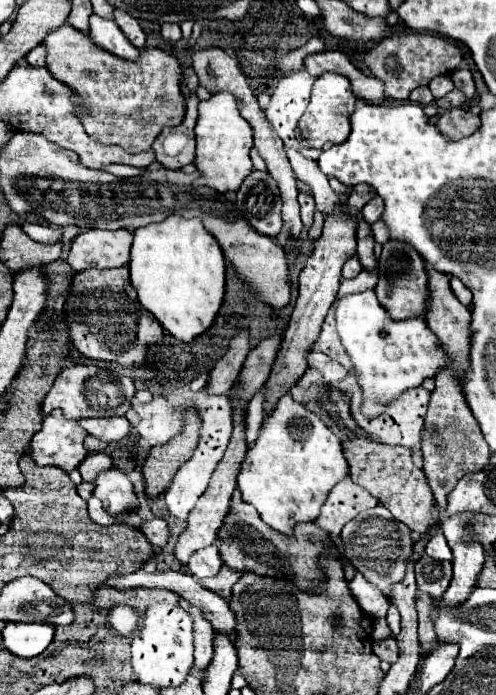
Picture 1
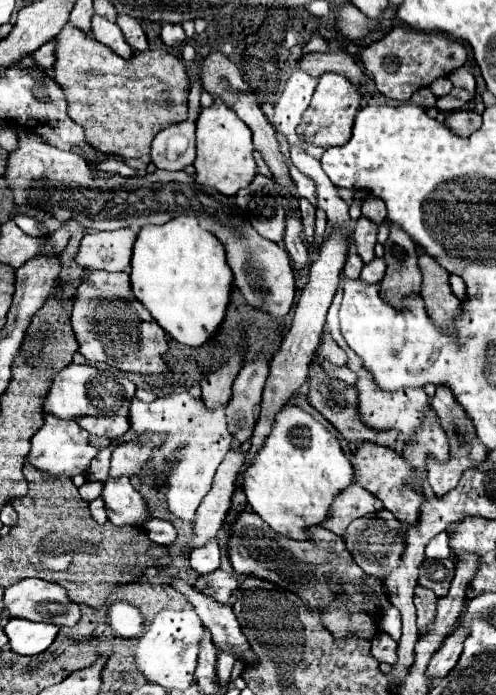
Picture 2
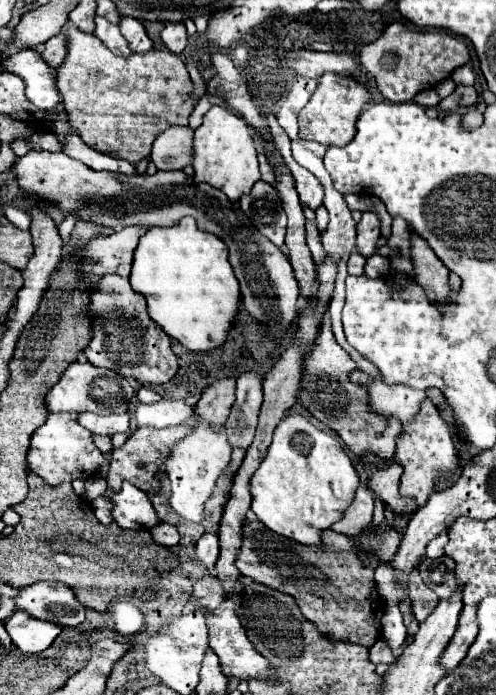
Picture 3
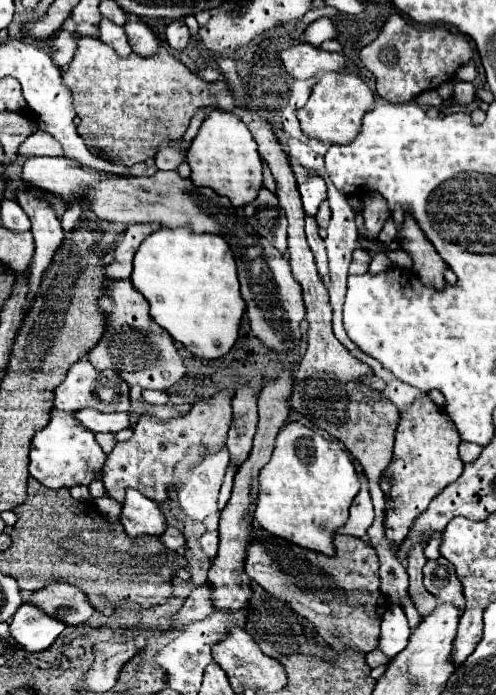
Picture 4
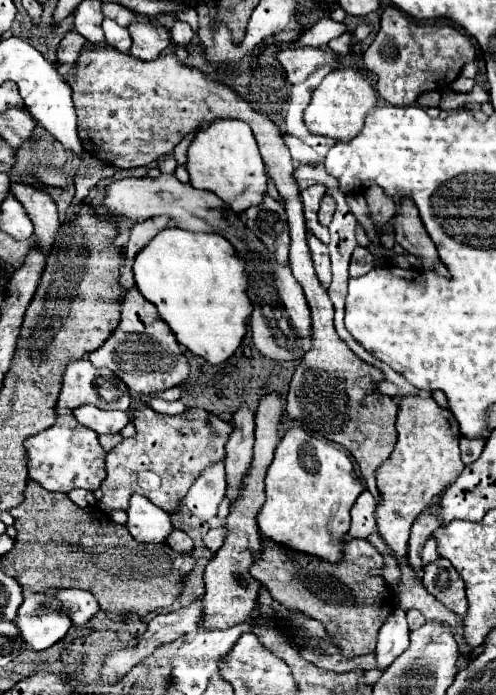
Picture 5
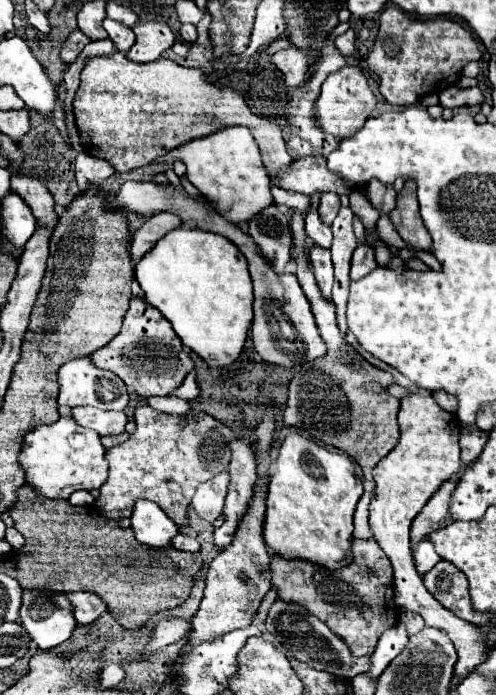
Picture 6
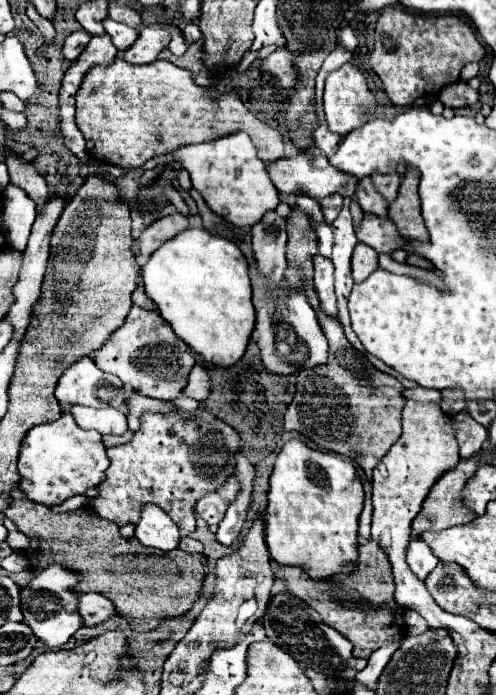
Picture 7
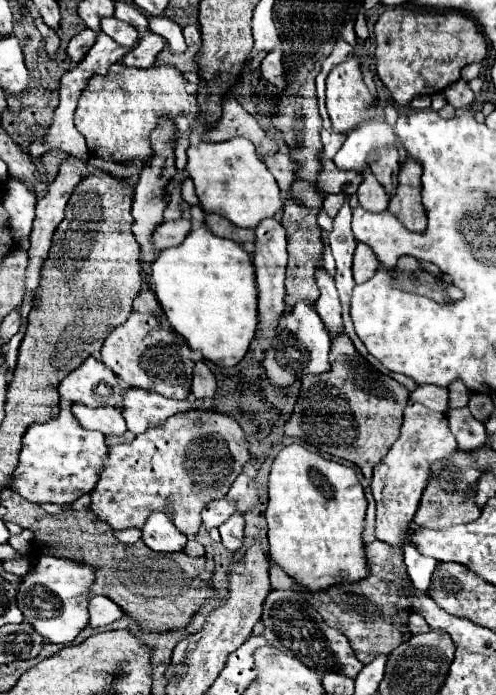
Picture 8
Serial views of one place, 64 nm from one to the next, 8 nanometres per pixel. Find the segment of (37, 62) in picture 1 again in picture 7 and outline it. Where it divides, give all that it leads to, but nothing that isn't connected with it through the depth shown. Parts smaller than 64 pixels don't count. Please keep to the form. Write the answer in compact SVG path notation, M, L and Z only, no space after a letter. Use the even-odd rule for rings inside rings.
M78 30L78 32L72 32L66 42L64 42L64 48L62 48L62 54L66 60L74 62L78 58L78 54L82 54L82 50L88 46L88 42L92 40L90 34L86 34L84 30Z

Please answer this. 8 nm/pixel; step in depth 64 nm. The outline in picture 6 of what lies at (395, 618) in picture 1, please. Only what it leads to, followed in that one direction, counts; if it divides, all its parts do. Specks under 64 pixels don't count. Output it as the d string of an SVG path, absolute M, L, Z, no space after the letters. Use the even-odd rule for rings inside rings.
M400 620L396 626L388 628L382 634L374 654L370 656L370 670L366 672L366 676L368 678L378 678L384 672L384 668L404 650L406 642L408 642L408 634L406 634L404 622Z

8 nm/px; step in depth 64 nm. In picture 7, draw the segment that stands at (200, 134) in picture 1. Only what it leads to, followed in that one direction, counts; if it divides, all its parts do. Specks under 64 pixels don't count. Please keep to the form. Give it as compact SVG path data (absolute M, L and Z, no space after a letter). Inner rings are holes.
M236 132L204 144L182 146L172 154L154 157L141 169L151 170L172 161L180 162L182 168L188 170L194 188L202 194L208 208L238 228L254 226L254 222L262 220L262 214L276 210L276 206L280 204L278 190L266 172L266 164L256 156L256 148L246 132Z

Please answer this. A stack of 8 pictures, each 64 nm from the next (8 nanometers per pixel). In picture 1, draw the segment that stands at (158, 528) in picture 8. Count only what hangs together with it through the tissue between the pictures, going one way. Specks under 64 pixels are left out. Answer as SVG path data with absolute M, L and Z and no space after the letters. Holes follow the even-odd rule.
M110 468L102 474L98 474L94 484L96 484L94 496L98 500L102 500L104 510L110 512L112 516L124 516L124 514L138 510L140 502L134 494L134 488L132 488L128 476L122 470Z

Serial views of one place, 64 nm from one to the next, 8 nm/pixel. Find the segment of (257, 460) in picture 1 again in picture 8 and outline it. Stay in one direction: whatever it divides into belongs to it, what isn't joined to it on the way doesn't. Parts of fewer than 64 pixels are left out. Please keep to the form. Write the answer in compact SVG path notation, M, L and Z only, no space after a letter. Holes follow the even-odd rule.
M292 444L272 464L268 496L268 554L296 584L318 592L368 576L362 538L368 504L354 468Z

